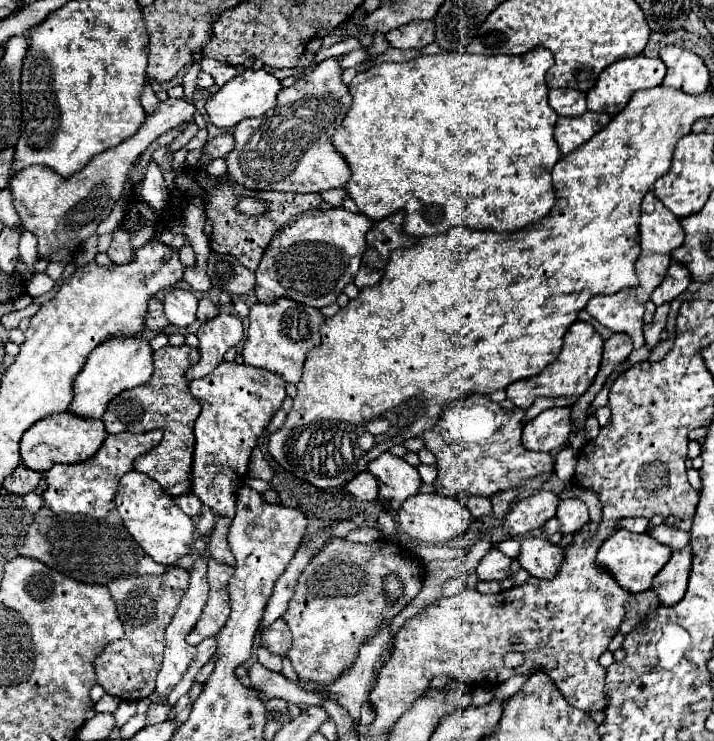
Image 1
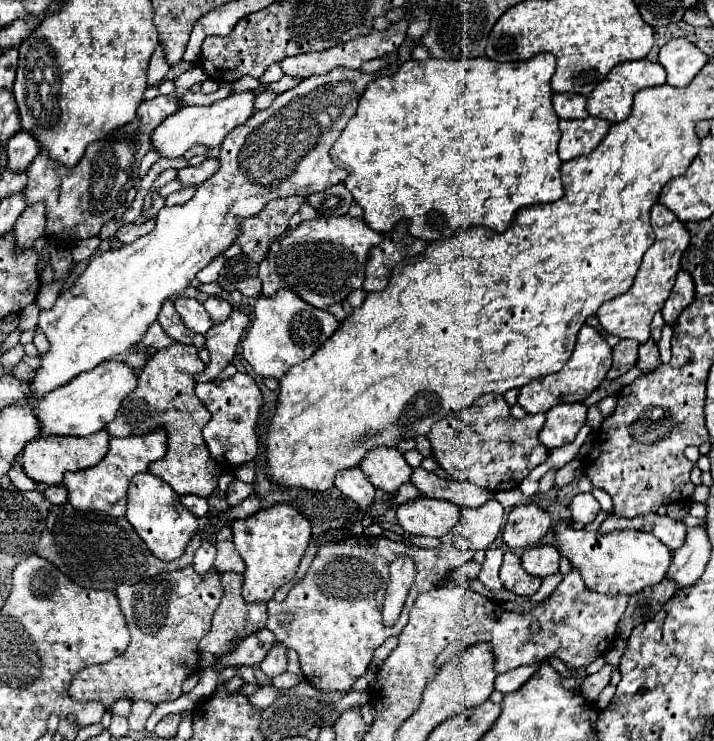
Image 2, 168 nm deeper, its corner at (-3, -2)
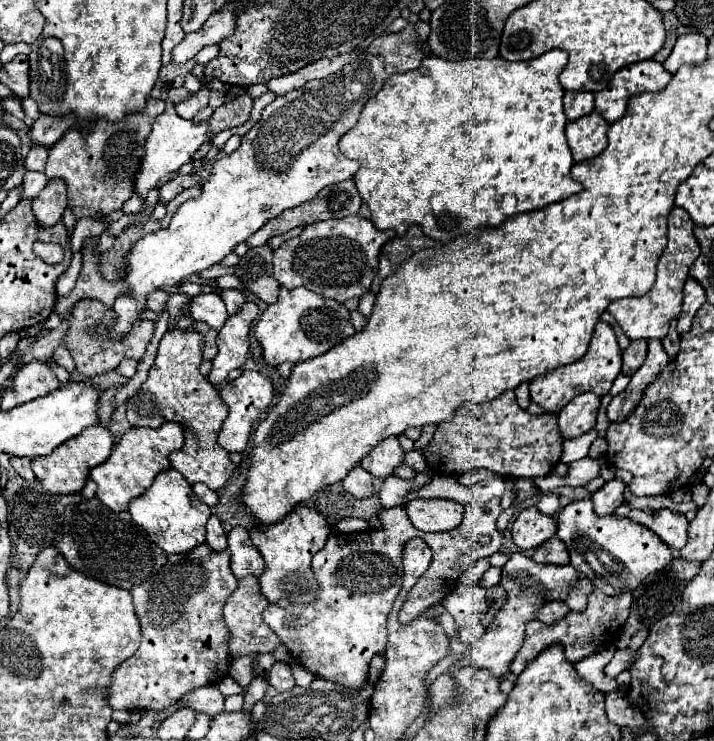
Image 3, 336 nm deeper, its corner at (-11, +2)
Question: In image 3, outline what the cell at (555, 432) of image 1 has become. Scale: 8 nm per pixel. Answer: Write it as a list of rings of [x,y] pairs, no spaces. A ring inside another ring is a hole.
[[[579,394],[559,412],[559,432],[565,438],[577,438],[595,428],[601,398],[597,394]]]

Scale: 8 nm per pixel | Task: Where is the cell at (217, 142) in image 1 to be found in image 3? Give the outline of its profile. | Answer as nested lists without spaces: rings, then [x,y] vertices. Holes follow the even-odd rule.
[[[195,174],[177,176],[177,178],[165,182],[165,184],[159,188],[159,202],[165,202],[165,204],[167,204],[167,202],[173,200],[181,190],[191,188],[191,186],[195,186],[195,184],[199,184],[199,176],[195,176]]]

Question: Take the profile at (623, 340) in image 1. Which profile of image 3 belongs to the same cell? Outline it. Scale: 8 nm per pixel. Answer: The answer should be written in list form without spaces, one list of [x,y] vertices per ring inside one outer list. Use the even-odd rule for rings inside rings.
[[[633,340],[623,350],[623,374],[633,376],[645,362],[647,356],[647,342],[645,340]]]

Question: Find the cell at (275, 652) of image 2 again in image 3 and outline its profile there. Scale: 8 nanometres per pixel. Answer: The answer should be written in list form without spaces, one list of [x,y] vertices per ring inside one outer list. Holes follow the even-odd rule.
[[[277,662],[269,674],[267,674],[267,682],[277,690],[277,692],[287,692],[295,686],[295,680],[293,680],[293,674],[291,674],[291,668],[287,662]]]

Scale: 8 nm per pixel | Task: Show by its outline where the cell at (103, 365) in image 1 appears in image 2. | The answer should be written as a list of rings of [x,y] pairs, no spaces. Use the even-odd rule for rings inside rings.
[[[101,362],[95,370],[83,372],[75,376],[67,386],[61,386],[59,390],[53,390],[43,398],[43,402],[37,406],[39,420],[43,424],[43,434],[61,434],[61,436],[89,436],[97,430],[103,430],[119,410],[125,396],[129,396],[135,386],[139,384],[139,378],[135,376],[135,370],[125,362]]]

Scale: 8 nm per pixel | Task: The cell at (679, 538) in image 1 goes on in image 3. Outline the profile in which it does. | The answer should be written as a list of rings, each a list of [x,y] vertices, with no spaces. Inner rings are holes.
[[[669,508],[661,510],[631,510],[629,518],[633,522],[639,522],[653,530],[667,546],[673,550],[679,550],[683,544],[687,544],[687,518],[685,514],[673,512]]]

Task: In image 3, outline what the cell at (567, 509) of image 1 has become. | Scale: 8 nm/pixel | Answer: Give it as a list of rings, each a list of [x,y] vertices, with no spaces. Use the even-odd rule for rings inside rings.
[[[615,478],[611,482],[605,482],[605,486],[599,488],[591,496],[593,504],[595,504],[595,514],[599,514],[599,516],[613,514],[623,504],[623,490],[625,490],[623,480]]]

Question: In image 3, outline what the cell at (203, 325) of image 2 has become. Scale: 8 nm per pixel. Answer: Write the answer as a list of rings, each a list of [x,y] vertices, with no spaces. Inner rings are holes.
[[[217,292],[199,294],[193,298],[193,304],[191,304],[191,318],[193,320],[203,320],[211,328],[219,330],[225,324],[227,316],[229,314],[225,310],[225,302],[221,300],[221,296]]]

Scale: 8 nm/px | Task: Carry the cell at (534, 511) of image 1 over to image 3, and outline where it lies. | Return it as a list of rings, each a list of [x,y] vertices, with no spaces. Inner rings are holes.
[[[525,508],[513,522],[511,536],[517,548],[533,550],[549,540],[557,532],[557,522],[551,516],[541,514],[537,508]]]

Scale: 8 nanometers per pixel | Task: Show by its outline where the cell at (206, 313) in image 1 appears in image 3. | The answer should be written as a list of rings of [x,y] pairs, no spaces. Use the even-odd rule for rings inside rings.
[[[221,290],[221,298],[223,298],[229,314],[235,314],[247,300],[245,292],[241,292],[241,290]]]

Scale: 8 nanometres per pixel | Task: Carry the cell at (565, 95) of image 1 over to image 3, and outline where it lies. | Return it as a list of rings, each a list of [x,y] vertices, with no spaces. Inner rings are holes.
[[[565,92],[563,108],[567,120],[577,120],[593,112],[593,94],[591,92]]]

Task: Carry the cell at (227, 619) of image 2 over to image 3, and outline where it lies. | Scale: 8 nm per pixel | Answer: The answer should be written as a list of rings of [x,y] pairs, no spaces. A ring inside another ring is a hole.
[[[245,576],[243,580],[239,580],[239,588],[229,596],[229,600],[225,602],[225,608],[223,608],[223,616],[225,616],[227,628],[231,632],[229,650],[231,650],[233,658],[253,656],[253,654],[267,654],[267,652],[273,652],[281,644],[281,638],[275,636],[273,630],[263,622],[261,614],[267,606],[269,606],[269,602],[261,594],[257,576]]]

